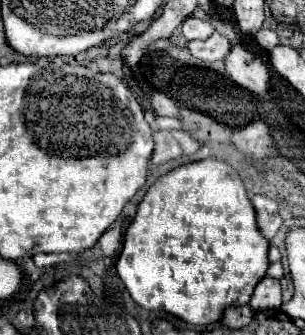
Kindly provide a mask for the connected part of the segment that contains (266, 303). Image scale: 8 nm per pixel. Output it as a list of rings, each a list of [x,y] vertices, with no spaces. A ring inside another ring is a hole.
[[[265,277],[257,287],[255,293],[249,301],[249,307],[253,311],[263,311],[263,309],[279,309],[281,307],[281,283],[273,277]]]

